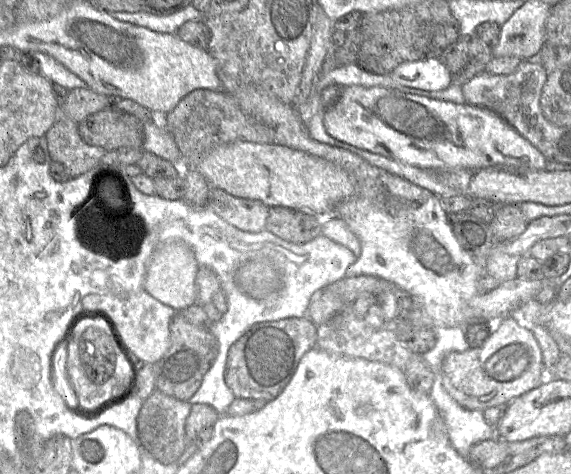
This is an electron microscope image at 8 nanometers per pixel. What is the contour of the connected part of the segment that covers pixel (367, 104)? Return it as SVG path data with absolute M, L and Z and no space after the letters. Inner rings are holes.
M347 86L339 100L323 115L326 132L334 139L356 148L429 171L445 171L487 167L516 170L546 170L547 159L500 115L471 104L456 104L424 96L402 93L383 87Z

